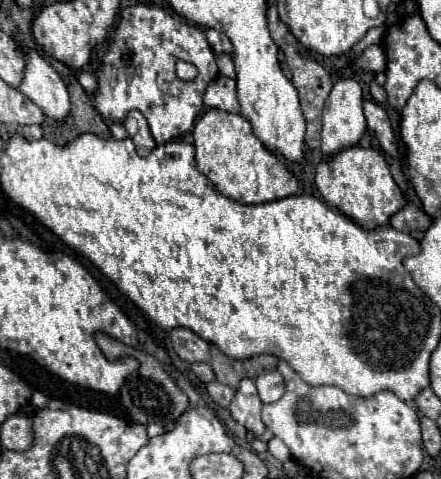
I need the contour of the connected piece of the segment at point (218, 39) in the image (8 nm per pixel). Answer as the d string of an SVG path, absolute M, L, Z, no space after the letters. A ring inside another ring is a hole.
M209 28L209 30L205 30L205 36L207 36L207 42L211 44L211 48L213 48L215 54L223 54L223 52L229 54L233 50L229 38L223 32L217 32L217 30Z

